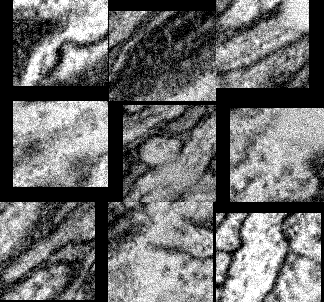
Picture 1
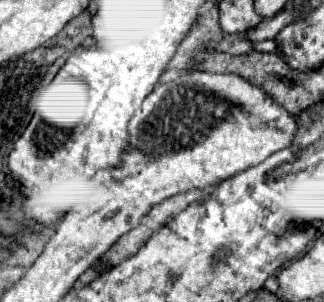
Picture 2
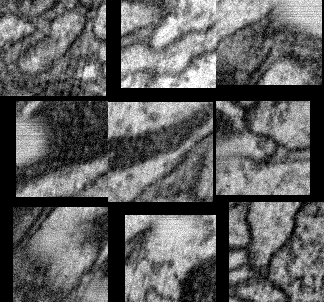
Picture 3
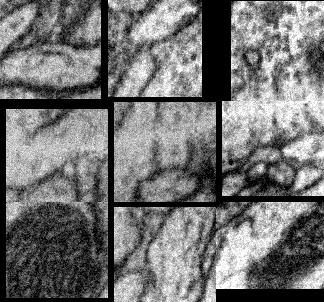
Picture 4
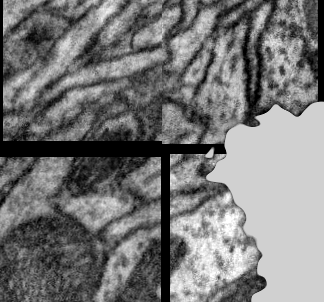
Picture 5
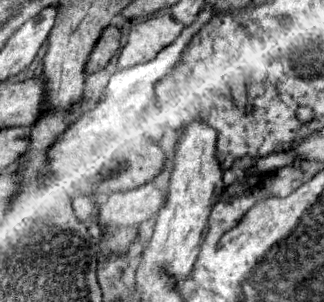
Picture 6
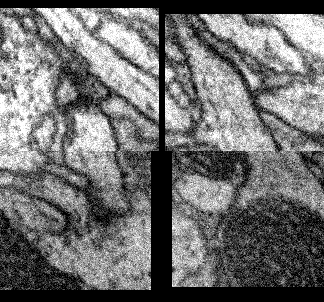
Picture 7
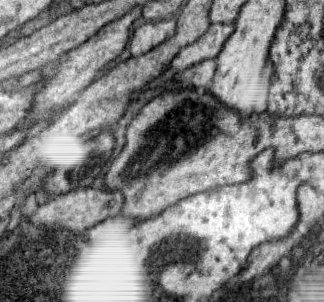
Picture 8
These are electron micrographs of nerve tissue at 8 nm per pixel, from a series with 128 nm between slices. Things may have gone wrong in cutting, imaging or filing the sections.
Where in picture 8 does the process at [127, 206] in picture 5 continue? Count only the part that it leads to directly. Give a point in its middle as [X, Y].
[77, 211]

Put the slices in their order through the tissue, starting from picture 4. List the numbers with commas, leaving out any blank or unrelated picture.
4, 6, 7, 5, 8, 1, 3, 2

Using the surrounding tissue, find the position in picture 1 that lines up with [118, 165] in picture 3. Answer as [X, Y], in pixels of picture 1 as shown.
[62, 38]

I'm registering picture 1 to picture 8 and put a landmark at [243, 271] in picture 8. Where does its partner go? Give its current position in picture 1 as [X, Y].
[50, 60]

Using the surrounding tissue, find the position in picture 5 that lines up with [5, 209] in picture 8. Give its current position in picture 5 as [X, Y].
[4, 215]

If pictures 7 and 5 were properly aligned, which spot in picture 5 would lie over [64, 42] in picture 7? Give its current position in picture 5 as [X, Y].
[239, 14]

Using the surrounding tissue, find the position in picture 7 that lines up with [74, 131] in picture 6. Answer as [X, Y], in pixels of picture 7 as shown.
[209, 128]

